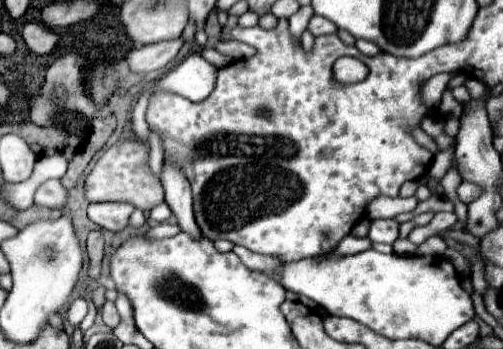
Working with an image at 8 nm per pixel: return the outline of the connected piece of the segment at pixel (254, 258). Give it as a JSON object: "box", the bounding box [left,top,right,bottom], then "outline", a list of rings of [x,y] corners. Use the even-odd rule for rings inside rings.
{"box":[232,246,284,276],"outline":[[[234,246],[232,252],[244,262],[244,266],[252,268],[252,270],[260,270],[260,272],[266,272],[268,276],[272,276],[272,266],[282,266],[284,262],[280,260],[274,260],[272,256],[262,256],[262,254],[256,254],[256,252],[250,252],[248,248],[242,248],[242,246]]]}

